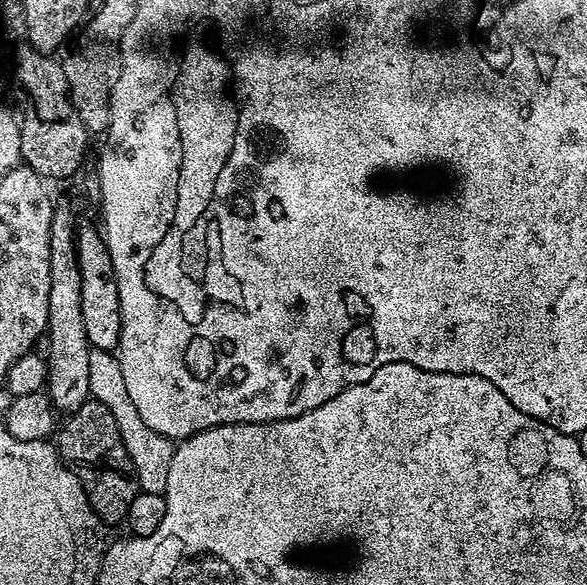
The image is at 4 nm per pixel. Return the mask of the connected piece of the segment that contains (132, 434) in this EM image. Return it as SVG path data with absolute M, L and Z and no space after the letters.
M93 348L90 355L90 394L99 404L105 405L110 415L114 415L114 423L122 435L122 443L136 465L141 490L163 495L170 475L170 463L174 452L173 442L167 437L158 435L158 431L146 427L146 423L142 423L142 415L138 415L138 407L134 407L134 402L126 391L126 379L122 379L119 360L109 350Z

